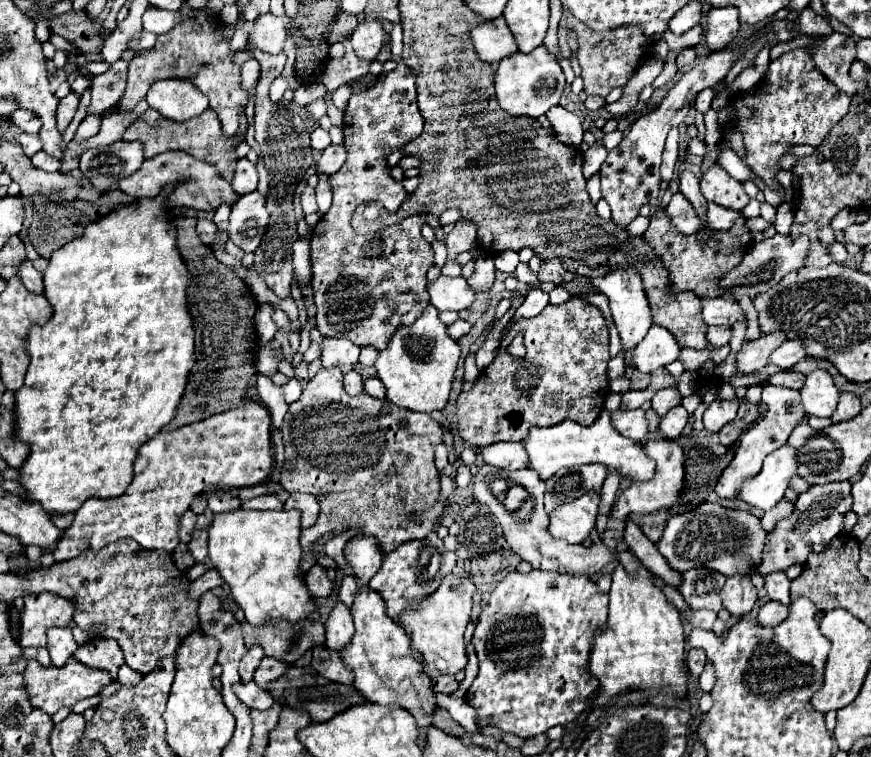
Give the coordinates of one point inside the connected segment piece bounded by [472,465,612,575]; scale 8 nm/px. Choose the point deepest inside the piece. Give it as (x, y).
(530, 539)

